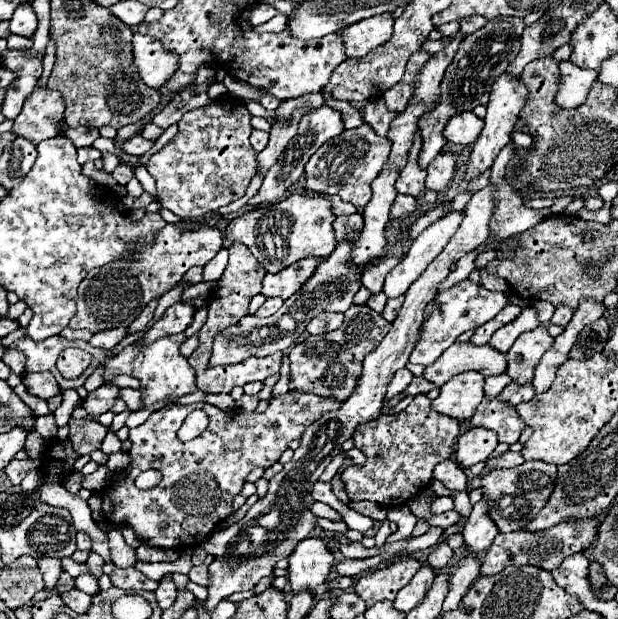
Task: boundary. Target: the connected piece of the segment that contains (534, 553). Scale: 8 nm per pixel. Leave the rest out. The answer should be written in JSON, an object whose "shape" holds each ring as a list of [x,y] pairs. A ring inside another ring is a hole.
{"shape":[[[583,518],[583,520],[565,520],[557,526],[545,528],[543,532],[527,532],[527,530],[517,530],[511,534],[497,534],[493,540],[491,548],[483,554],[483,564],[481,564],[481,576],[491,576],[499,574],[507,566],[537,566],[547,572],[559,568],[559,564],[575,554],[575,552],[585,552],[591,542],[597,536],[597,518]]]}

